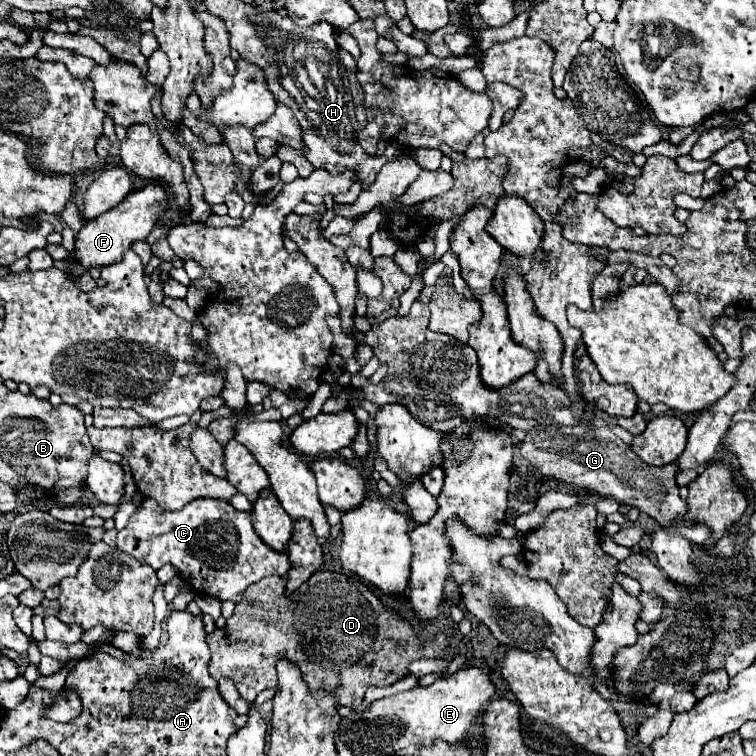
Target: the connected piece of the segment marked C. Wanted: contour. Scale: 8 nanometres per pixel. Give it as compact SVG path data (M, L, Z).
M144 499L140 511L130 517L130 523L118 531L118 549L132 555L140 563L154 569L170 563L180 571L180 577L192 585L194 591L218 597L222 601L230 599L238 603L244 591L266 575L286 575L290 571L290 557L286 551L276 551L268 547L254 531L252 517L246 511L234 509L228 501L220 499L194 499L180 511L166 511L154 503L154 499Z

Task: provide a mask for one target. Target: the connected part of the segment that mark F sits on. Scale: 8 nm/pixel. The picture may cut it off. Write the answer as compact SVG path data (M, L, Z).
M146 185L140 191L132 191L122 203L118 203L118 207L112 207L98 219L86 221L76 235L74 253L64 259L68 273L72 277L80 277L84 271L102 269L110 263L118 263L134 241L146 239L150 235L150 231L158 221L158 215L164 209L166 209L166 191L158 185Z

